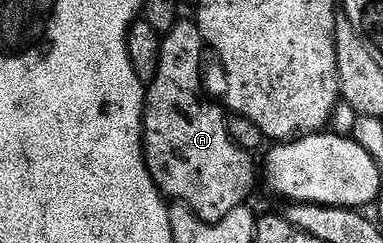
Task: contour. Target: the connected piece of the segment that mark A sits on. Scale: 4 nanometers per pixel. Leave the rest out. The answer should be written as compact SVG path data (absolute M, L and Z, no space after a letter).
M179 20L168 33L162 35L160 68L148 83L146 108L142 111L142 156L163 196L188 206L206 222L219 222L228 216L228 212L243 205L247 201L246 197L253 192L254 162L250 159L253 157L237 146L232 136L228 136L227 111L202 95L202 53L207 53L207 50L197 21Z

